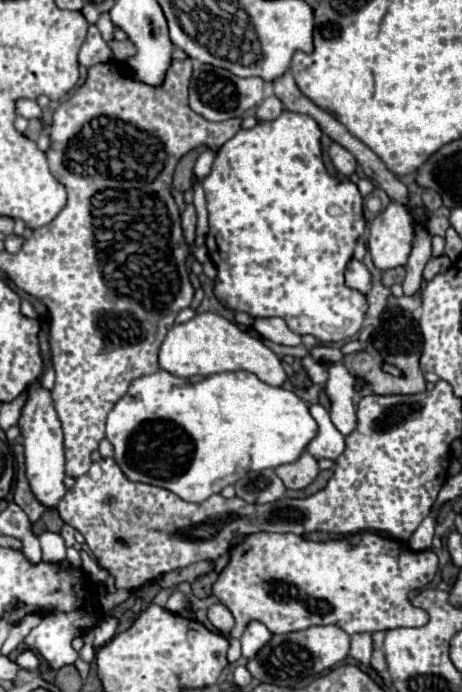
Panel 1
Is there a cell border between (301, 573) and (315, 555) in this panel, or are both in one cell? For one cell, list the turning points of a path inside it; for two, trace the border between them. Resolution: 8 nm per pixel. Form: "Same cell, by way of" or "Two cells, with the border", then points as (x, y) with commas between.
Same cell, by way of (314, 570)

